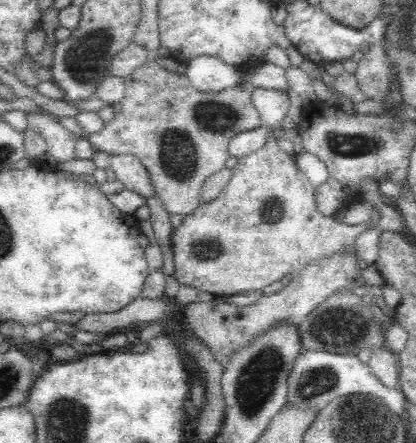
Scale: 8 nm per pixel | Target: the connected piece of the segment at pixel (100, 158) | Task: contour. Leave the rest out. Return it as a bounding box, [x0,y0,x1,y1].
[92,151,155,197]

